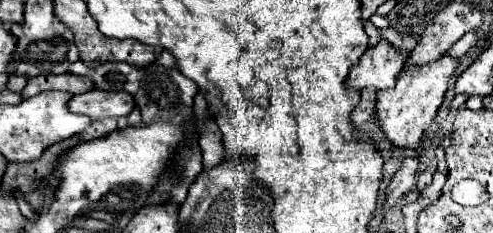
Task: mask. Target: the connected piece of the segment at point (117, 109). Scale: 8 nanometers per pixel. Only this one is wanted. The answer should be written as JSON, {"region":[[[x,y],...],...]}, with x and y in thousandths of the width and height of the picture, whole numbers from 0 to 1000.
{"region":[[[189,382],[164,408],[148,408],[140,468],[148,485],[172,485],[185,511],[201,502],[258,502],[274,459],[274,433],[254,391],[205,391]]]}

